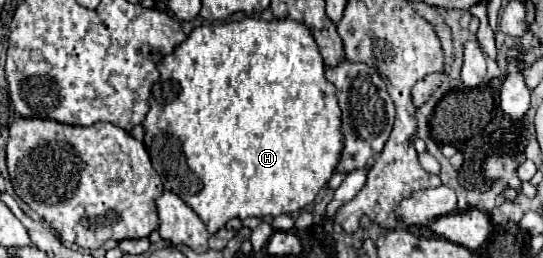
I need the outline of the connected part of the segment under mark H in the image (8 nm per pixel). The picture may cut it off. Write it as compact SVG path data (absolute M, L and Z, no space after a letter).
M243 18L239 22L215 22L215 24L203 24L197 26L189 38L179 44L173 54L159 58L159 82L151 88L151 102L149 112L143 120L145 126L145 138L143 144L151 156L155 172L161 176L165 190L175 192L179 198L183 198L195 214L203 220L209 234L215 234L221 230L227 220L231 218L249 218L249 216L279 216L279 214L295 214L309 206L319 190L331 180L337 162L341 160L341 146L343 146L343 134L341 134L341 108L337 106L337 90L335 86L325 78L323 74L325 64L319 54L319 48L309 32L309 28L297 20L283 18L283 20L257 20L257 18Z

